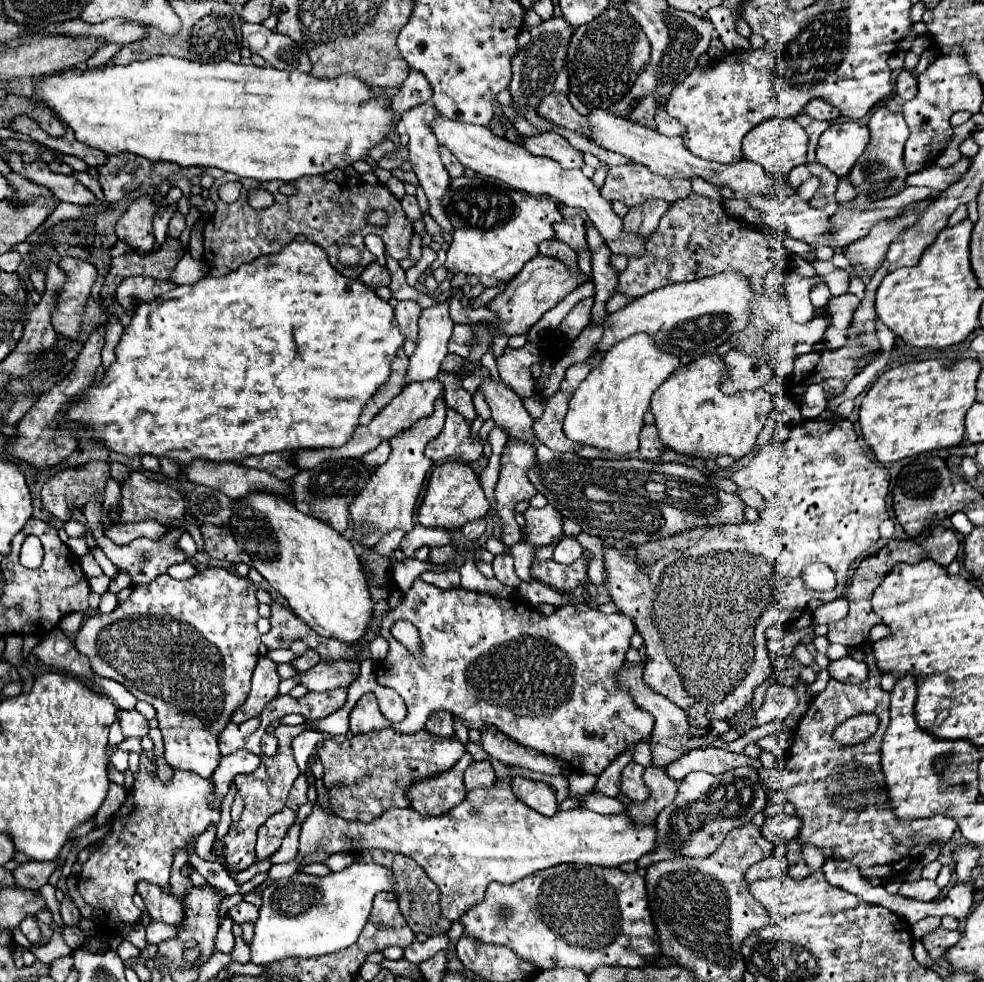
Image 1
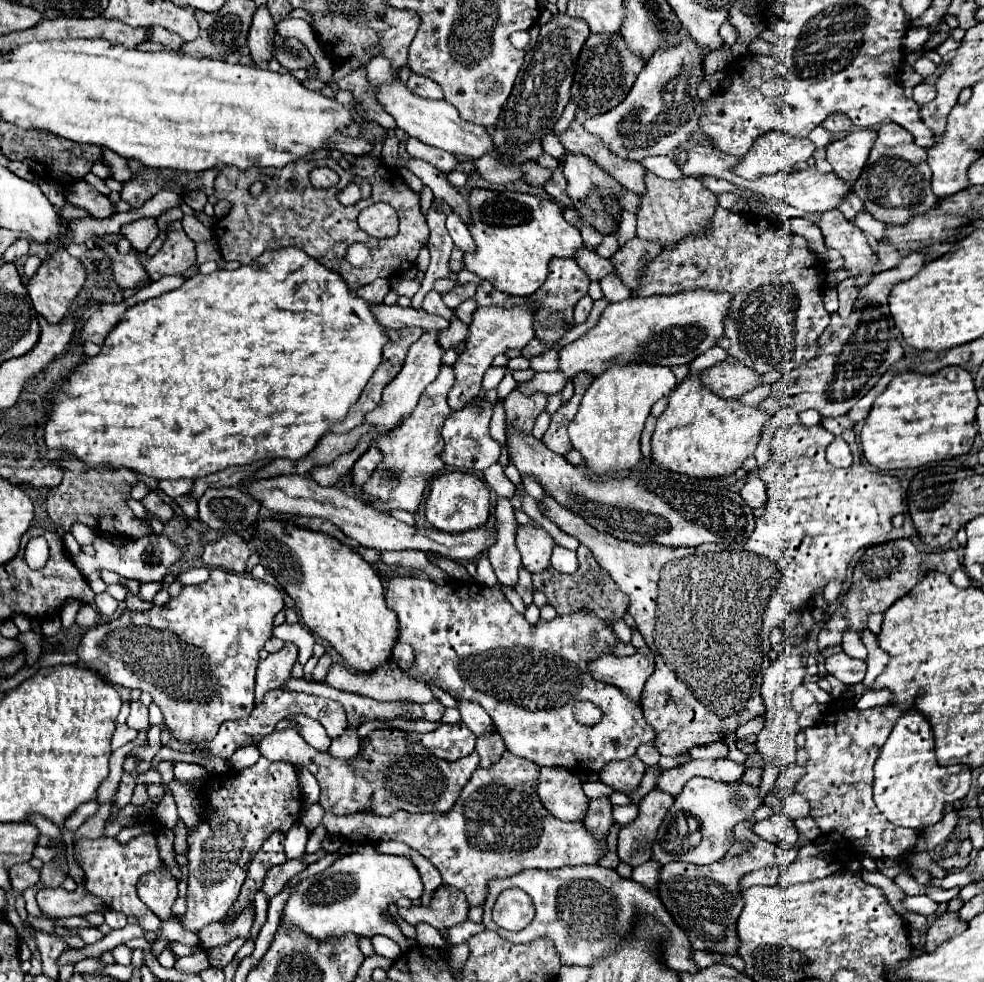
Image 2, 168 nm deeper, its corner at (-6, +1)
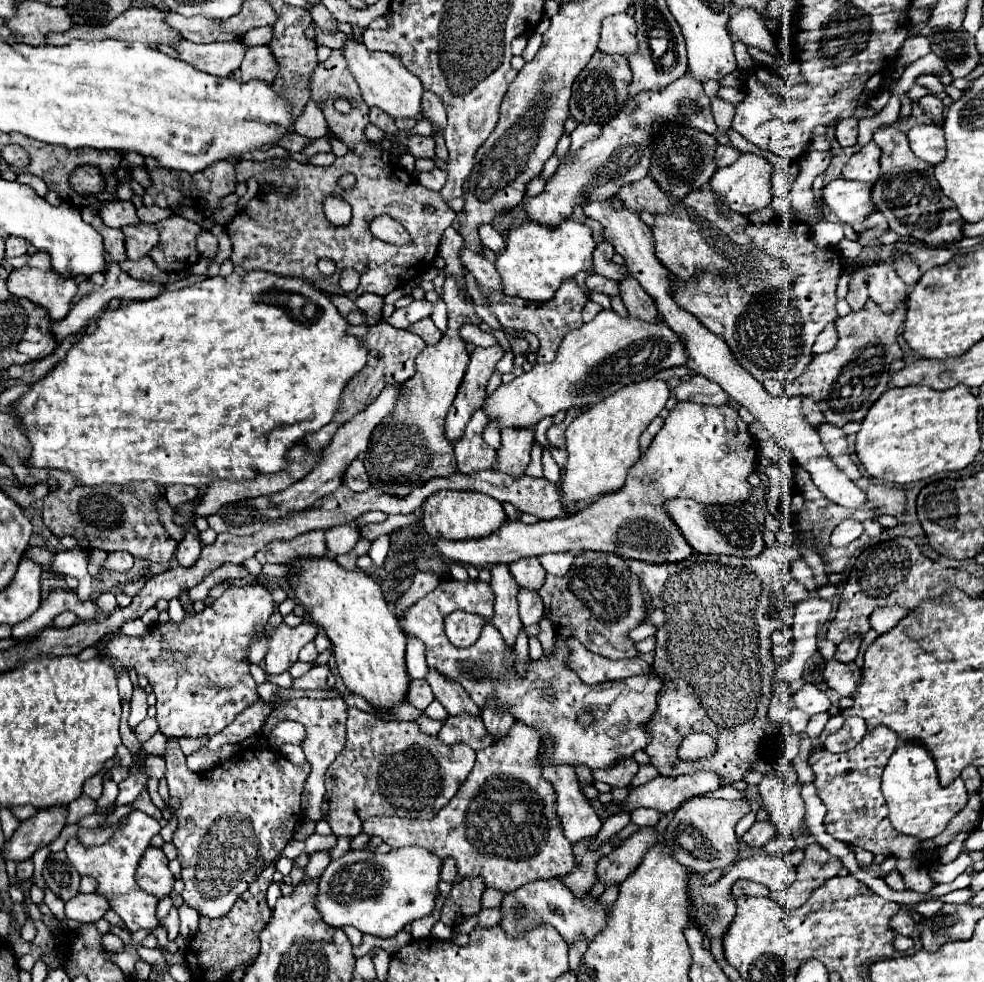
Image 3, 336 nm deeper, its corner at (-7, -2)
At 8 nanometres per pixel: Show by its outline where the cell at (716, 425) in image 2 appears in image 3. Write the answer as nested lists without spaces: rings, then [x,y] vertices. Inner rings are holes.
[[[678,401],[648,451],[628,471],[628,479],[622,491],[602,495],[588,507],[564,519],[538,521],[534,525],[526,525],[522,521],[506,521],[488,537],[466,541],[436,539],[430,545],[416,543],[408,545],[406,549],[416,555],[434,553],[452,563],[474,567],[496,563],[508,565],[522,557],[540,557],[542,553],[576,549],[606,551],[652,563],[682,561],[692,555],[690,545],[682,541],[678,529],[670,519],[646,517],[646,503],[660,505],[662,497],[688,497],[704,505],[744,501],[750,495],[746,477],[754,471],[756,453],[756,441],[750,435],[748,425],[740,419],[738,409],[730,405],[706,407],[692,401]]]

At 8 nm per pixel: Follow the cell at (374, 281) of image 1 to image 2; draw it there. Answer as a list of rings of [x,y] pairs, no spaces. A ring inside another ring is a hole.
[[[379,278],[377,282],[371,282],[369,286],[363,286],[361,290],[357,290],[355,294],[359,298],[363,298],[365,302],[373,302],[373,304],[379,304],[383,302],[385,294],[389,292],[389,282],[385,278]]]

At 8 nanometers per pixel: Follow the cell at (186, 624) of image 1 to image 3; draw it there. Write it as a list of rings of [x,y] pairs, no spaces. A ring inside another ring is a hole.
[[[230,585],[224,595],[208,605],[202,613],[186,613],[184,621],[180,623],[172,619],[166,623],[156,623],[154,627],[148,627],[148,633],[144,637],[128,637],[122,633],[110,637],[104,641],[98,657],[108,657],[116,667],[126,671],[136,669],[138,675],[144,675],[148,679],[148,685],[156,695],[156,721],[166,737],[204,737],[208,733],[220,733],[246,707],[260,699],[256,691],[258,685],[250,675],[250,661],[246,657],[250,643],[256,635],[262,635],[264,625],[274,613],[274,607],[276,603],[266,585]]]

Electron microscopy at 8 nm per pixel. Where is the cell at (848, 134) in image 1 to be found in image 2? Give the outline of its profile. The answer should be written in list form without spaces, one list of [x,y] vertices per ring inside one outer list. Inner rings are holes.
[[[859,130],[847,134],[843,140],[831,142],[827,146],[827,160],[833,172],[847,182],[855,182],[867,164],[875,138],[877,134],[873,130]]]

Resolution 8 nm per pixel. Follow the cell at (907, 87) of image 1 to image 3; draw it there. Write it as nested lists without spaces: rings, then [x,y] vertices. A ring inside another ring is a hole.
[[[928,93],[928,95],[920,97],[918,105],[920,105],[920,109],[924,111],[924,115],[926,115],[930,121],[942,123],[942,119],[944,119],[944,105],[942,105],[942,101],[940,101],[936,95]]]

